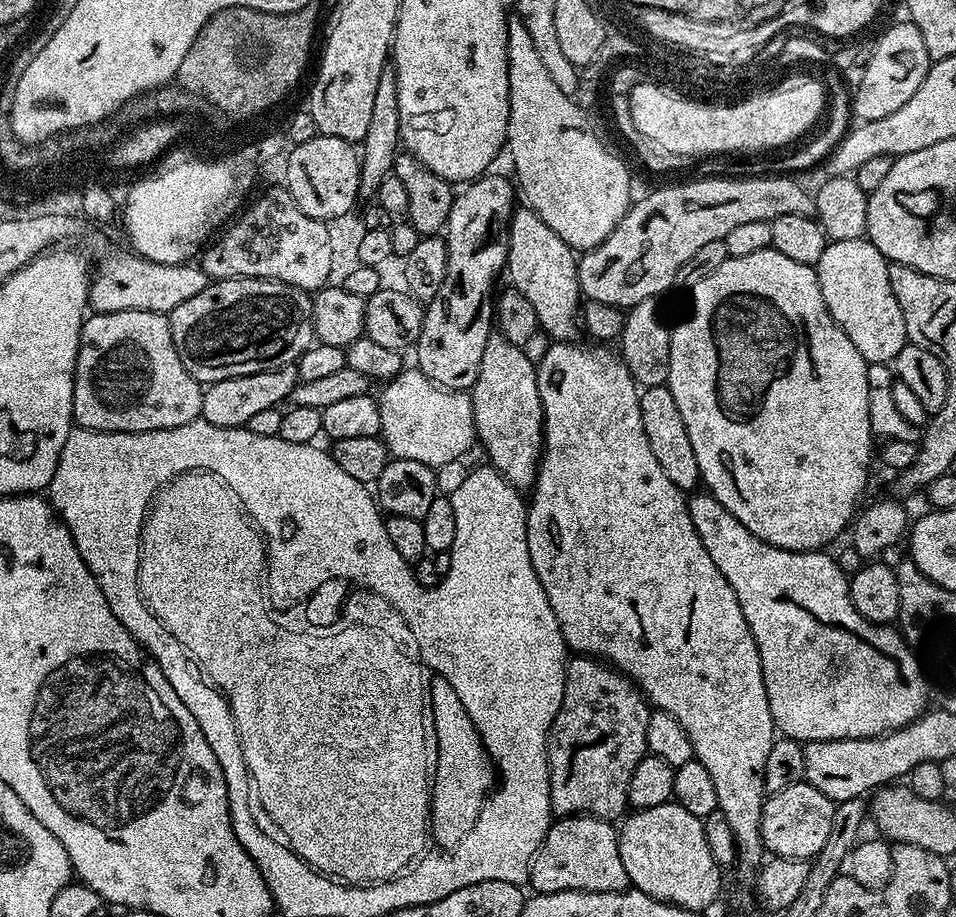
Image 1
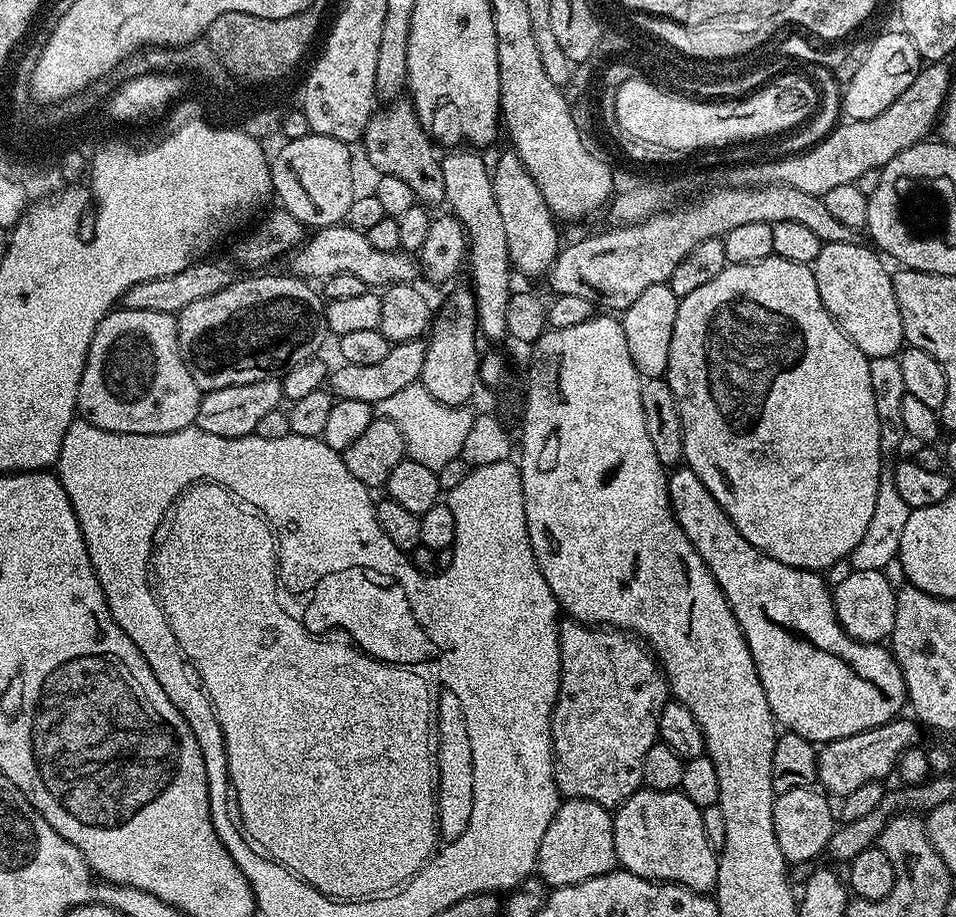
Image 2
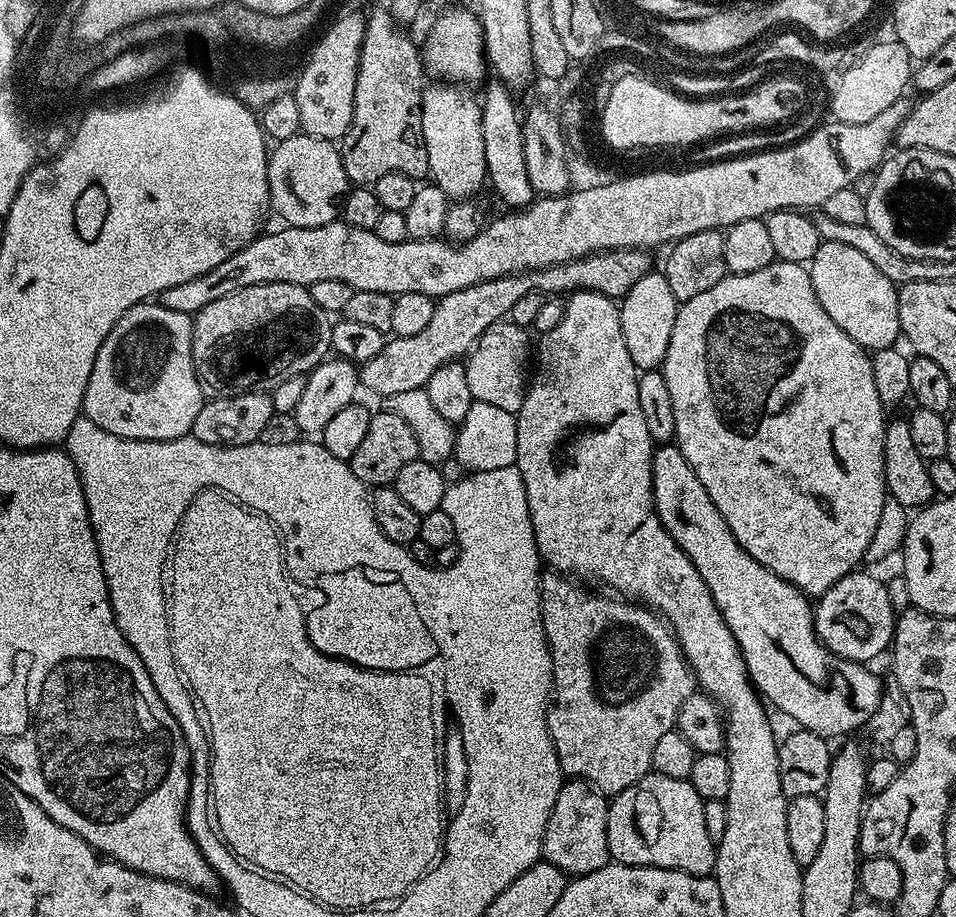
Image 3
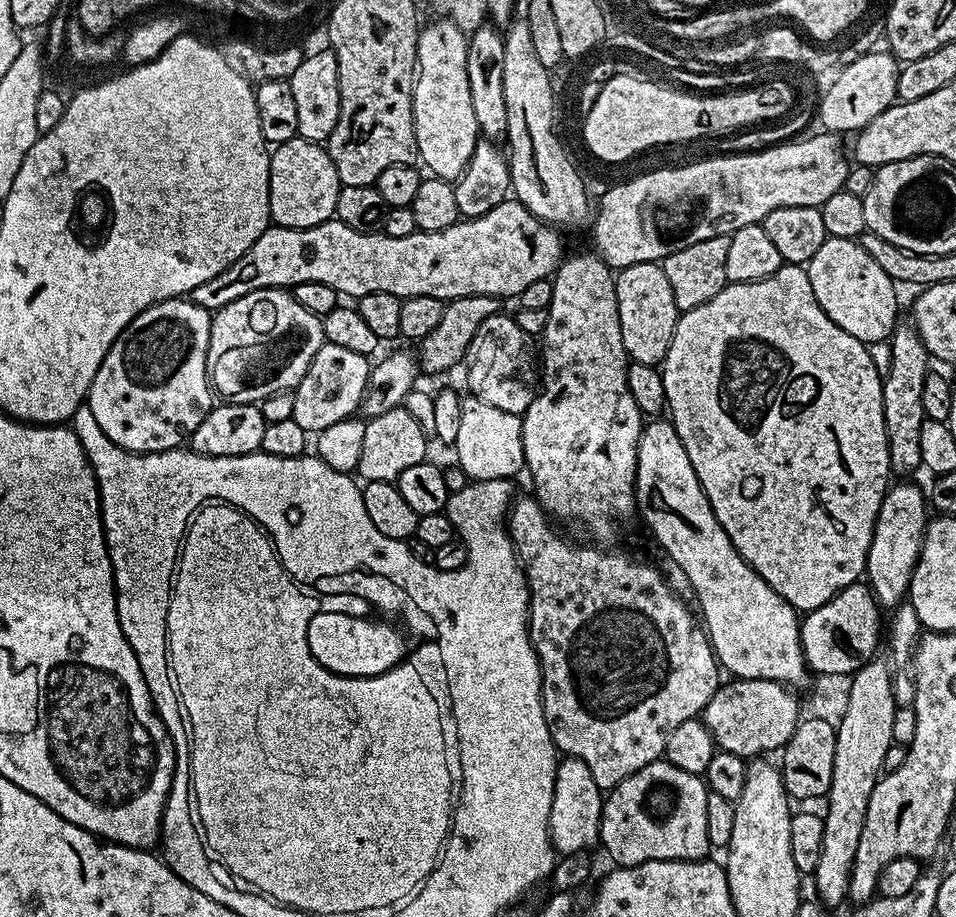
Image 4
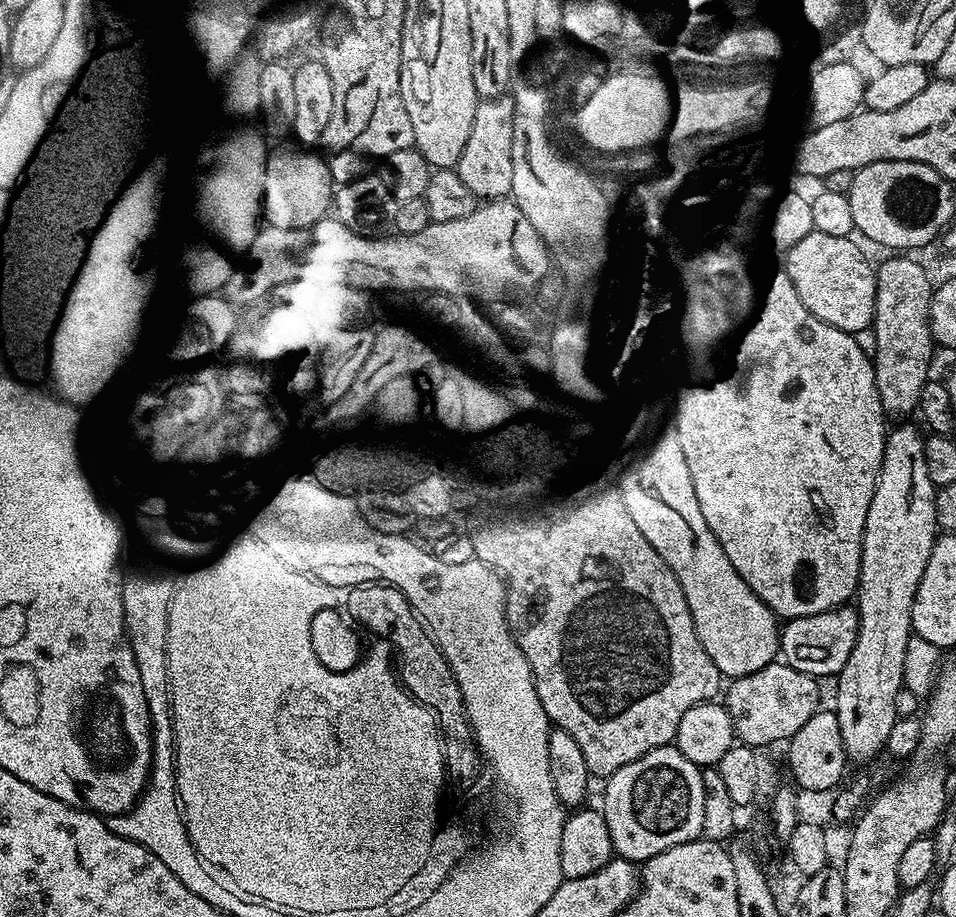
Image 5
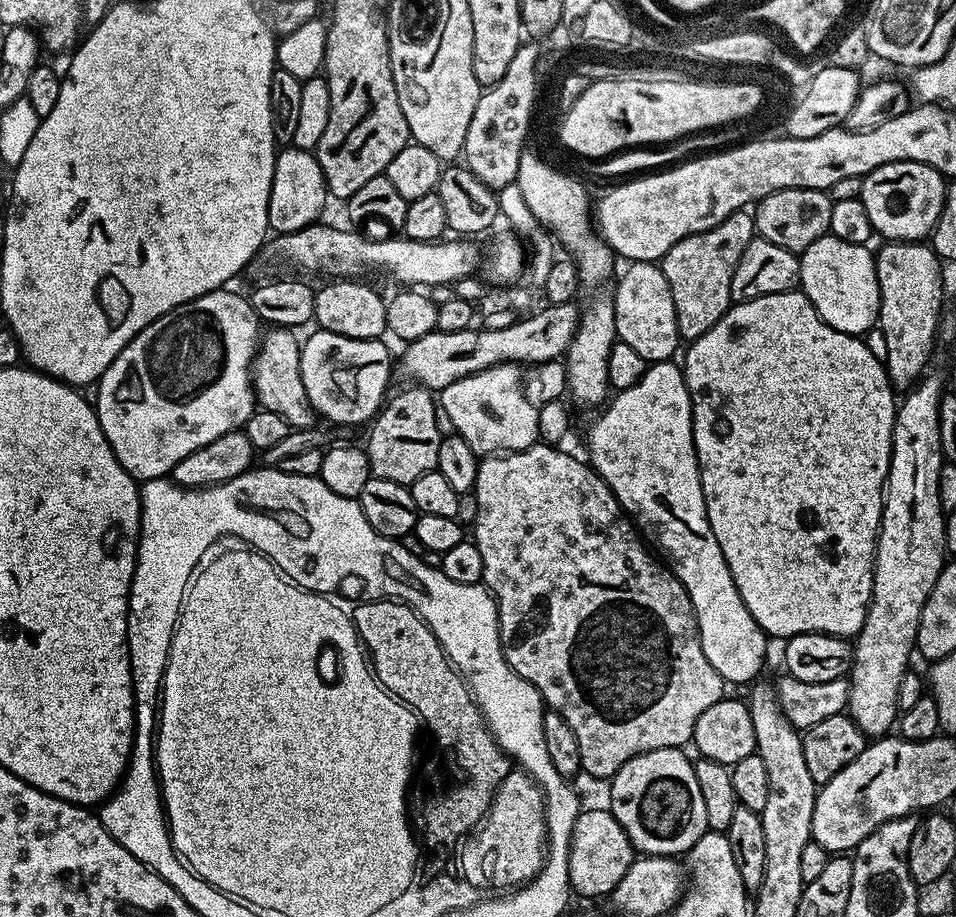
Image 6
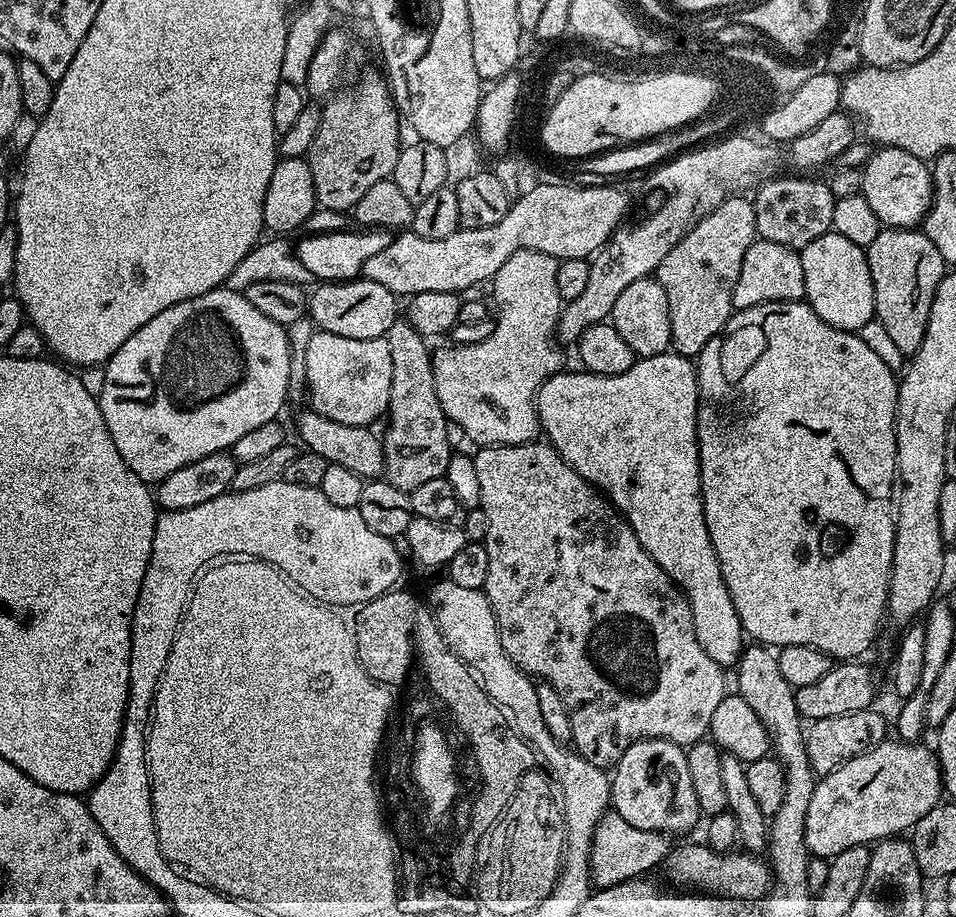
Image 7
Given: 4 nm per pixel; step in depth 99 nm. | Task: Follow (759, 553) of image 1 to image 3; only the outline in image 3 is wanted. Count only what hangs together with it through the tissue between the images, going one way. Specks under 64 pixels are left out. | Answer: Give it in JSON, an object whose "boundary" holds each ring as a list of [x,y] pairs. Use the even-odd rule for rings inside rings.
{"boundary":[[[661,443],[652,453],[652,497],[654,498],[654,506],[656,507],[658,518],[662,522],[662,526],[668,531],[670,538],[674,538],[674,542],[678,542],[678,546],[686,554],[686,558],[690,558],[690,562],[694,562],[694,570],[698,570],[698,574],[702,574],[702,582],[706,582],[706,586],[710,586],[710,594],[714,598],[714,602],[718,606],[718,610],[722,614],[726,626],[730,626],[730,634],[736,639],[736,645],[739,646],[742,658],[748,667],[748,676],[752,679],[761,697],[773,709],[776,707],[778,711],[785,712],[796,723],[793,725],[799,726],[805,732],[813,732],[825,738],[844,736],[847,732],[852,732],[855,728],[862,727],[879,710],[880,700],[882,704],[882,680],[880,684],[879,678],[868,669],[871,667],[867,663],[859,664],[853,660],[842,658],[836,655],[836,653],[831,652],[820,641],[820,637],[816,635],[814,608],[810,603],[809,597],[805,596],[800,589],[794,587],[790,582],[778,578],[778,574],[766,570],[766,566],[762,566],[762,562],[754,562],[754,558],[750,558],[750,554],[746,554],[746,550],[734,538],[730,526],[726,526],[726,518],[722,518],[722,514],[718,514],[718,506],[714,506],[714,502],[710,502],[710,494],[706,494],[706,486],[702,486],[702,482],[698,482],[698,474],[694,474],[690,462],[686,462],[686,458],[680,453],[675,443]]]}

